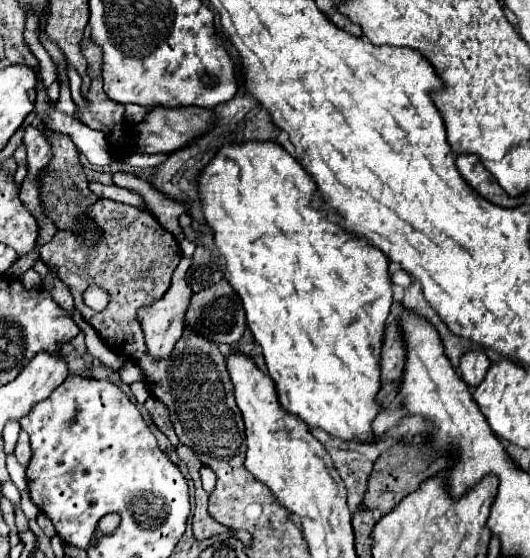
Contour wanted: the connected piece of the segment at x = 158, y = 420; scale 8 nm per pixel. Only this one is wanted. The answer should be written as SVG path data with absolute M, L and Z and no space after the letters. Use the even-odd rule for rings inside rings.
M153 396L147 398L145 408L149 410L153 424L155 424L155 426L169 438L171 446L177 448L179 442L177 442L177 436L175 436L175 432L173 432L173 424L171 424L171 420L169 420L169 410L167 410L159 400L153 400Z

